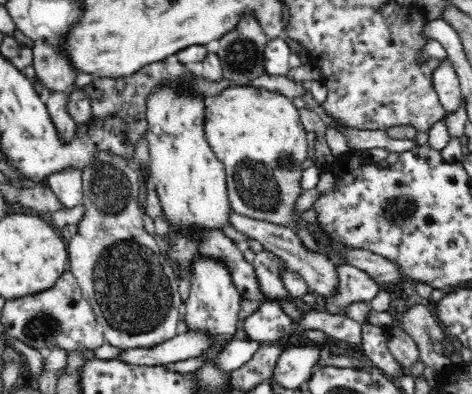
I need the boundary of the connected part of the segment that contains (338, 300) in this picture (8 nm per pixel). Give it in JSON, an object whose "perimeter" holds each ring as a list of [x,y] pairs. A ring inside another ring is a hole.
{"perimeter":[[[337,265],[337,288],[333,294],[321,297],[320,306],[333,316],[346,316],[345,310],[354,302],[368,303],[377,296],[379,286],[365,271],[351,265]]]}

